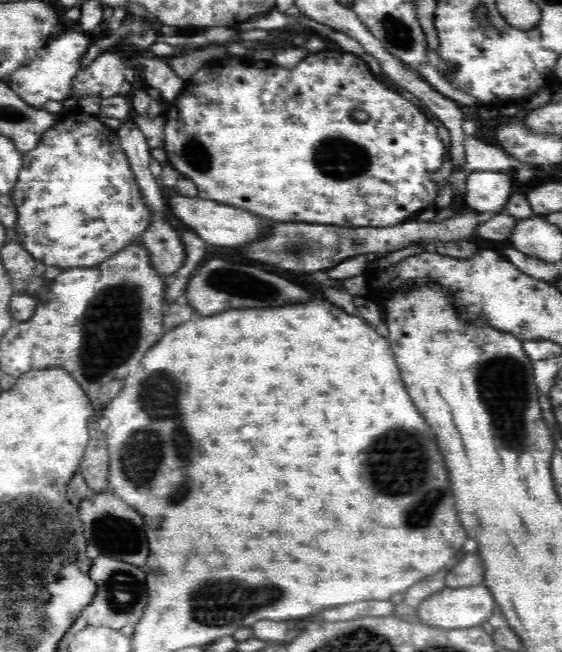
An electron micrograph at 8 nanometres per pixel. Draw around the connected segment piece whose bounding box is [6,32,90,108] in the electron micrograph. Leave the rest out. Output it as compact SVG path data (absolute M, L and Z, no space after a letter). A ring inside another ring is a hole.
M62 32L54 35L32 62L12 72L10 81L6 82L30 106L42 108L48 100L62 102L70 94L72 80L80 70L80 61L86 54L88 46L90 46L89 37L80 32Z

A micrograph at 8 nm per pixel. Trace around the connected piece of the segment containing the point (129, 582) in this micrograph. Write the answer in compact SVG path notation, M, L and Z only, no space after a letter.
M100 556L94 560L90 578L98 584L98 592L92 604L86 606L84 610L88 626L110 627L111 630L116 631L124 626L136 626L149 602L148 592L146 592L146 574L142 572L142 568L118 562L110 556Z

